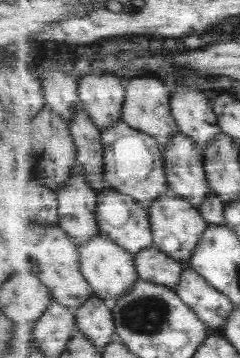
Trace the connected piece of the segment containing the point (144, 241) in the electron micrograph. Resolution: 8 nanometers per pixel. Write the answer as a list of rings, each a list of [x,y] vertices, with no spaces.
[[[106,189],[100,194],[98,207],[98,222],[100,233],[105,233],[111,239],[121,244],[125,249],[139,254],[154,244],[151,210],[136,200],[136,197],[115,189]]]

